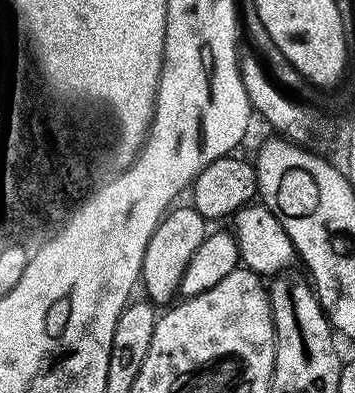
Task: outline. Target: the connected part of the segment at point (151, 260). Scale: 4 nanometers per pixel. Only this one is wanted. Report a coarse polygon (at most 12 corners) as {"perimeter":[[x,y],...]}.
{"perimeter":[[192,206],[170,207],[143,254],[140,283],[157,306],[180,293],[207,235]]}

